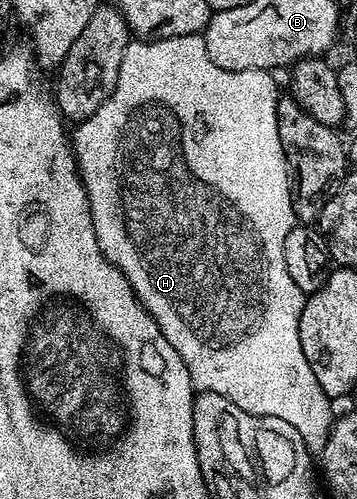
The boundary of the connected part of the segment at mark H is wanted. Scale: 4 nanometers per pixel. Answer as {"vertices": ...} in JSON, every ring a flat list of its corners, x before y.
{"vertices":[[200,34,165,40,136,38,126,46,126,54,122,54,118,82,110,98,106,98,106,102,102,102,102,106,98,106,90,118,75,125,76,132,74,128,71,141,76,153,76,165,80,168,80,180,84,183,90,202,98,246,104,257,115,264,116,269,130,282,141,306,152,315,154,322,158,322,166,342,178,350,178,358,182,358,190,374,193,389,222,394,222,398,230,398,234,406,242,406,242,410,255,416,273,416,282,418,282,422,290,422,290,426,302,434,302,442,306,442,308,451,319,454,326,446,334,420,328,417,330,398,322,386,318,386,318,378,314,378,314,370,310,370,310,362,306,362,306,354,302,354,302,342,298,336,298,322,306,294,298,290,294,278,290,278,290,270,286,270,286,234,297,227,298,221,291,202,288,160,284,157,284,147,278,138,278,91,272,76,275,75,263,68,231,72,222,70,222,66,214,66,214,62,210,62,210,54,206,54,206,42]]}

